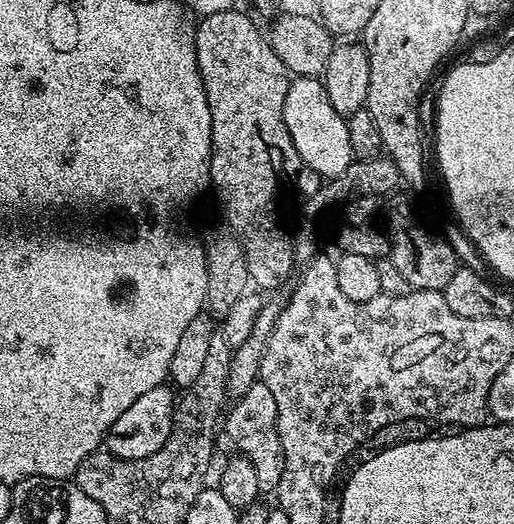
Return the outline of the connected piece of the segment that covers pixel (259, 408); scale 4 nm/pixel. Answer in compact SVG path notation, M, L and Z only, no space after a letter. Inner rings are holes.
M256 380L248 391L244 391L229 406L225 414L226 437L235 445L241 456L247 457L256 467L256 479L263 490L277 490L282 474L282 448L278 434L278 416L276 415L276 399L272 399L272 391L262 380ZM234 404L234 406L232 406Z

